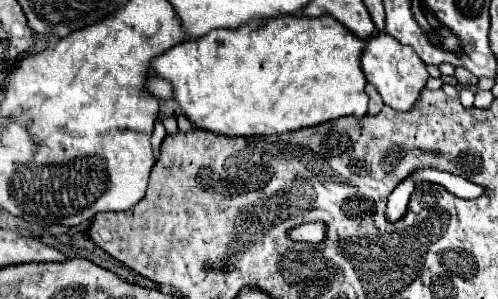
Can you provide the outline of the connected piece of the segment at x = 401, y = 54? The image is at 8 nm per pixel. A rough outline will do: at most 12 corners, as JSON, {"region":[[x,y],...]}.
{"region":[[389,34],[367,40],[367,80],[395,112],[429,80],[417,52]]}

